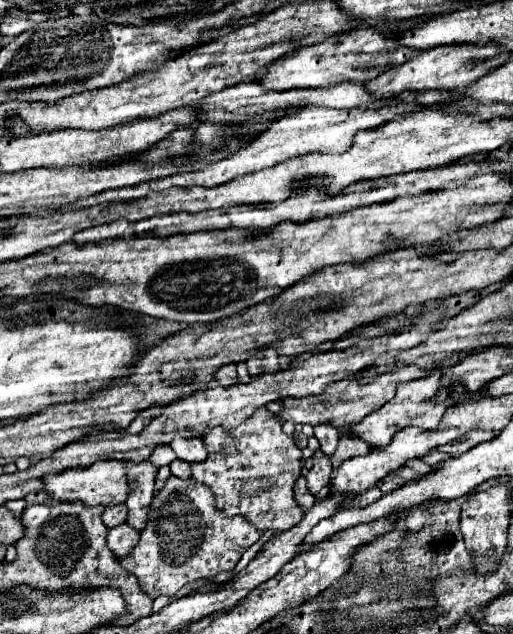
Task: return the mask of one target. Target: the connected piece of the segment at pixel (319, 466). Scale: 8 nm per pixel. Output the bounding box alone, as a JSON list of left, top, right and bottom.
[307,450,333,494]

